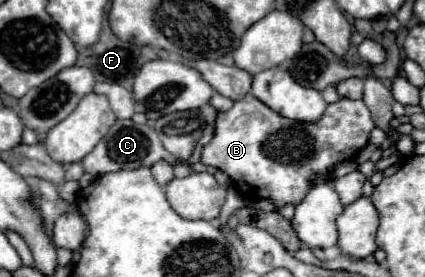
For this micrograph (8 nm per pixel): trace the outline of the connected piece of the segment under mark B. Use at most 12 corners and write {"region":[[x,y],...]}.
{"region":[[253,94],[217,116],[201,162],[241,194],[299,204],[369,142],[371,112],[341,98],[319,122]]}

